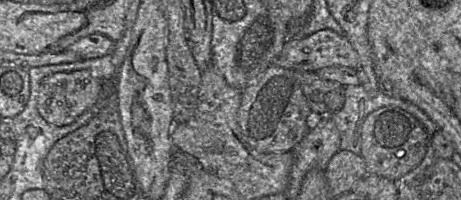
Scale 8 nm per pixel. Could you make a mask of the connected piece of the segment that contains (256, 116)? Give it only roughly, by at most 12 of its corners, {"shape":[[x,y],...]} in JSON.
{"shape":[[273,62],[242,91],[238,124],[260,153],[292,152],[312,110]]}

